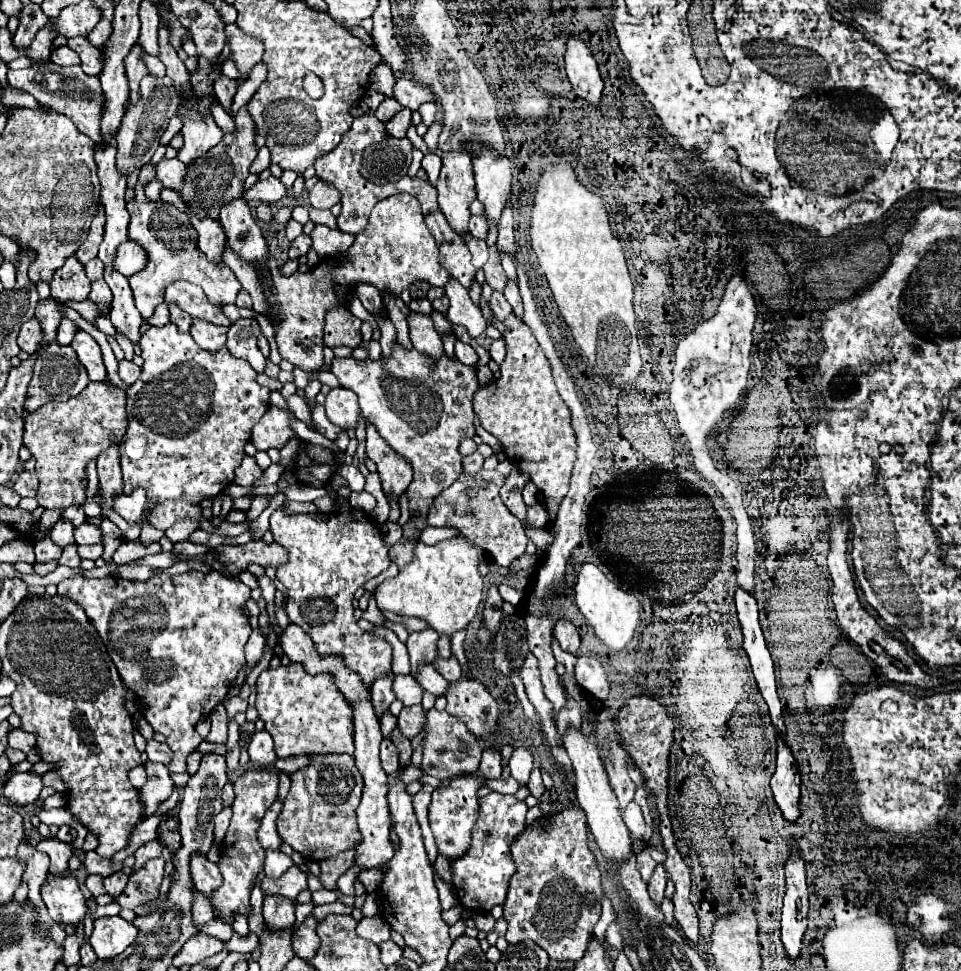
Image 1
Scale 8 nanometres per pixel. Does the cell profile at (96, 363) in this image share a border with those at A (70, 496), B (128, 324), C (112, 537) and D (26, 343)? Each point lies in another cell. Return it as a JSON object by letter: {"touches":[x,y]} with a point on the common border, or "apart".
{"A":{"touches":[97,381]},"B":"apart","C":"apart","D":"apart"}

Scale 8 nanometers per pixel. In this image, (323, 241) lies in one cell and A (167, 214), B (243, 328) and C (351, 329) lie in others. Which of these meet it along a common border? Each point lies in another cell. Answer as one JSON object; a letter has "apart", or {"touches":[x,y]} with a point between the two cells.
{"A":"apart","B":"apart","C":"apart"}

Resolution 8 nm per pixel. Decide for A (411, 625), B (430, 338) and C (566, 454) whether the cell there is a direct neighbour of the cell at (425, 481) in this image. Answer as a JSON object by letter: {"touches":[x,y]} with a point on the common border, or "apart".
{"A":"apart","B":{"touches":[426,355]},"C":{"touches":[472,400]}}

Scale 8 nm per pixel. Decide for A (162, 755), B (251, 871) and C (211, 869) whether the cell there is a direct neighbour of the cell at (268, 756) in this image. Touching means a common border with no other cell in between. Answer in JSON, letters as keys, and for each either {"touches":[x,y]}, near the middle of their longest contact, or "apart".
{"A":"apart","B":{"touches":[259,767]},"C":"apart"}

